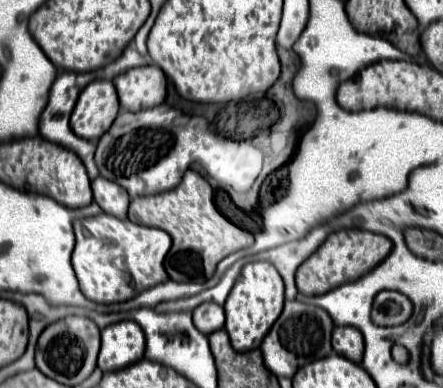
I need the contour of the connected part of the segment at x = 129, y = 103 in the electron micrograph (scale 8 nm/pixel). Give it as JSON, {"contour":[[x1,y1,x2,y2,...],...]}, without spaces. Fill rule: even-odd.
{"contour":[[157,66,131,68,113,80,121,108,137,112,141,108,157,106,165,100,167,78]]}

